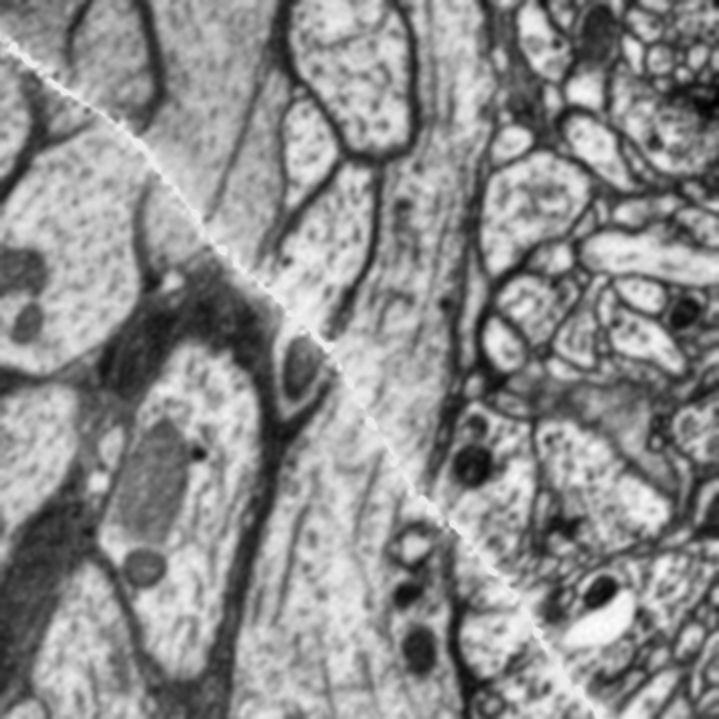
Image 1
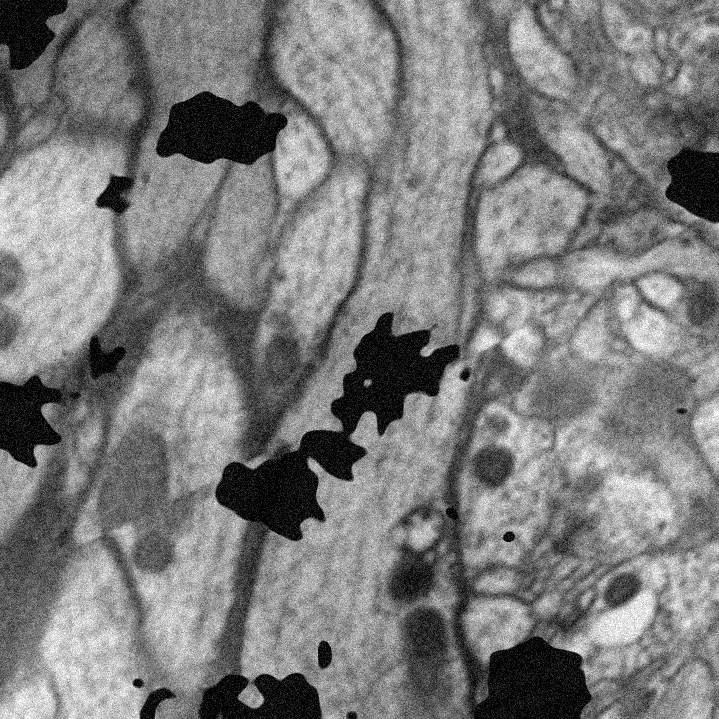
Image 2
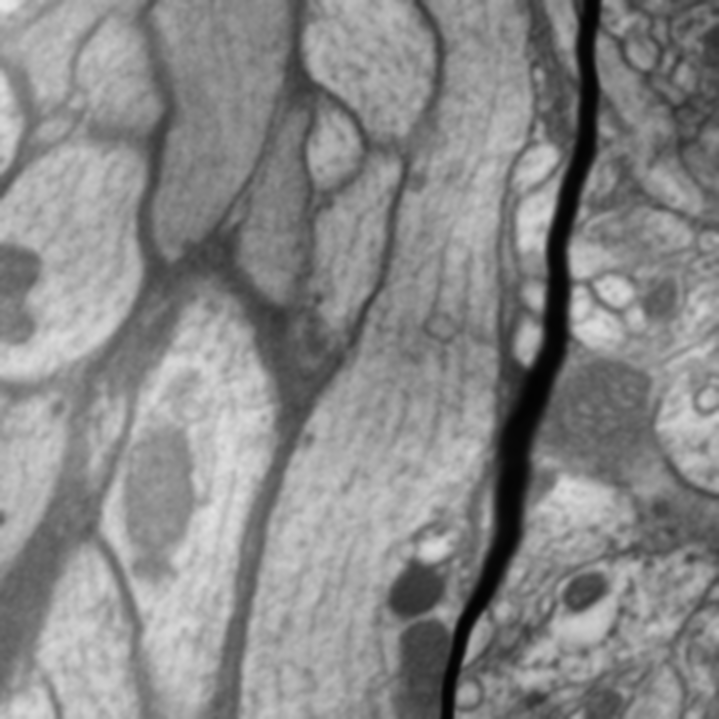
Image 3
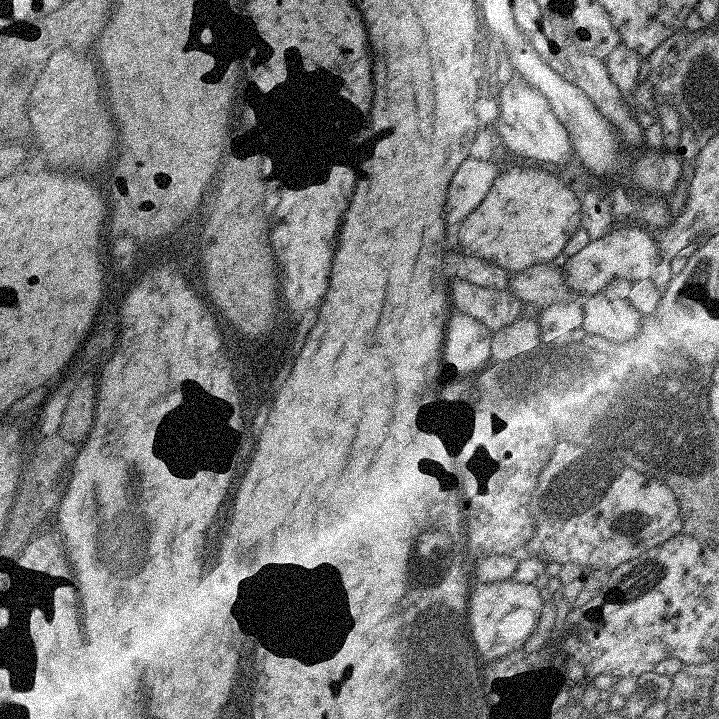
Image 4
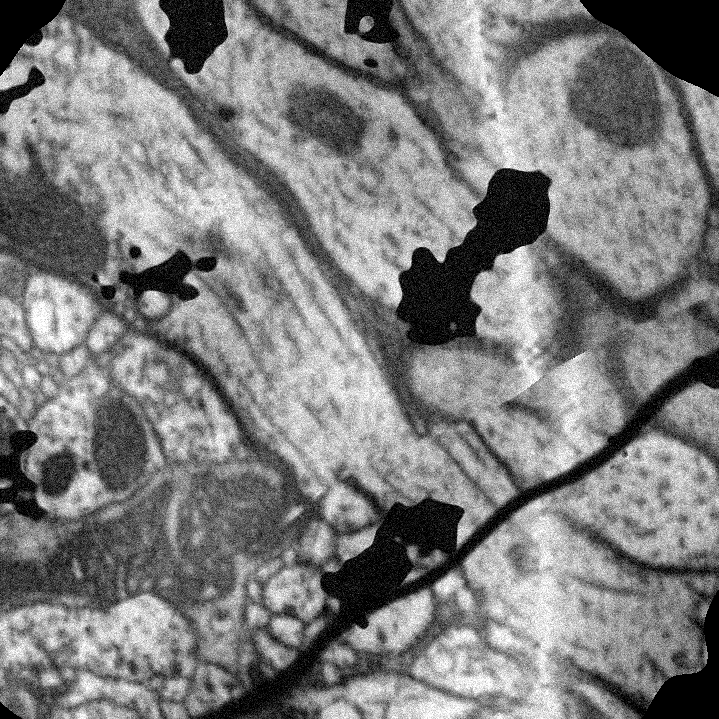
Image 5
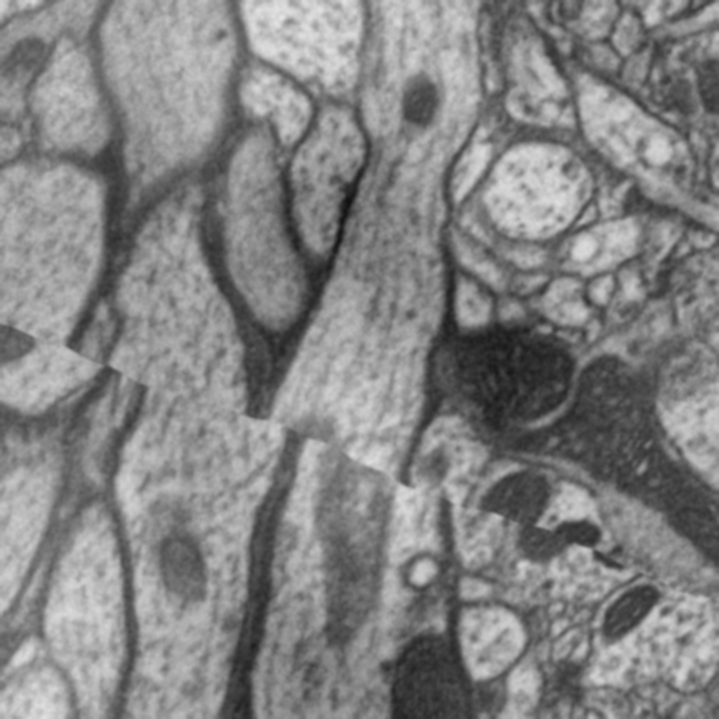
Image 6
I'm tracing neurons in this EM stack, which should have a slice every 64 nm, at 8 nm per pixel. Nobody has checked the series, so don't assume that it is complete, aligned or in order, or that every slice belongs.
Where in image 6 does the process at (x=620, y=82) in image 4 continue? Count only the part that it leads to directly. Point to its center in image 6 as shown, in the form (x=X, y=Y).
(x=627, y=37)

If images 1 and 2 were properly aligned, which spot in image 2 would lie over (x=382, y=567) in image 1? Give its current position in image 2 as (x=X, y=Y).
(x=390, y=552)

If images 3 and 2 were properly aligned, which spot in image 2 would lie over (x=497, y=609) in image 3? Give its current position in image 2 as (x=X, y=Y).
(x=536, y=606)

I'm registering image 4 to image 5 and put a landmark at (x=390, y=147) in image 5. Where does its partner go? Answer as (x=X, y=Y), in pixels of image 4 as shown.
(x=109, y=485)

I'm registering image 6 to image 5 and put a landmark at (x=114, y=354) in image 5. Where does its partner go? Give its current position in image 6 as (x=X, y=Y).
(x=491, y=571)

